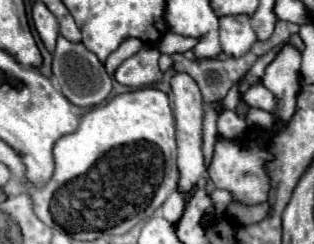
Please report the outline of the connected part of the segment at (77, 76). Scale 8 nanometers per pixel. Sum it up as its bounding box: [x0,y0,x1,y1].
[52,36,112,108]

